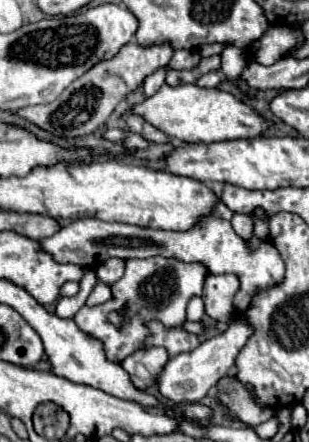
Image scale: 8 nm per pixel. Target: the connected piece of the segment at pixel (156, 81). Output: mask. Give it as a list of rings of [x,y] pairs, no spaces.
[[[158,69],[154,71],[154,75],[150,75],[146,81],[144,81],[144,95],[154,95],[164,83],[166,83],[166,71],[168,69]]]

